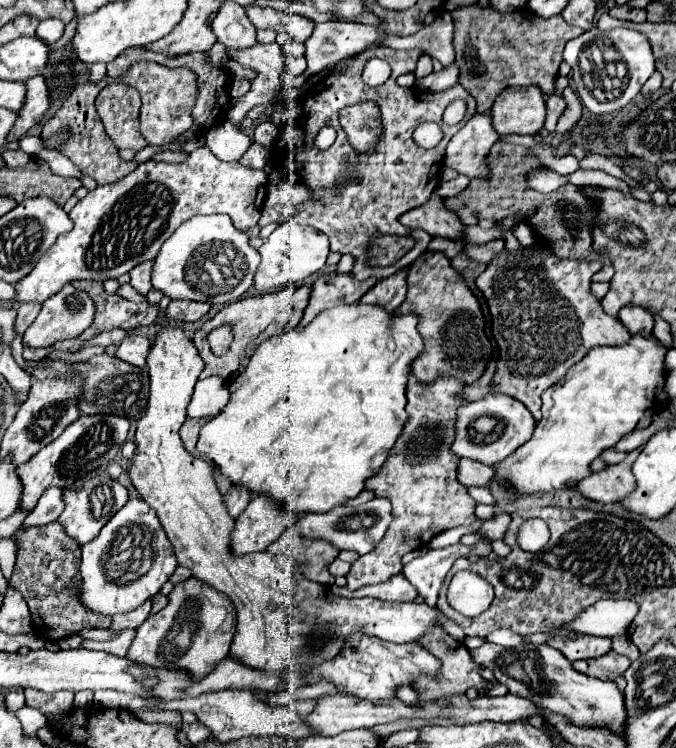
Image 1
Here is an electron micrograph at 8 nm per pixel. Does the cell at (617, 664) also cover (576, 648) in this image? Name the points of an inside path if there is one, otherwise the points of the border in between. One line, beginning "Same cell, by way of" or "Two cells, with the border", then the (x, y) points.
Two cells, with the border (572, 663), (578, 660), (600, 658), (600, 656), (604, 656), (604, 654), (608, 654), (609, 651), (614, 650)

